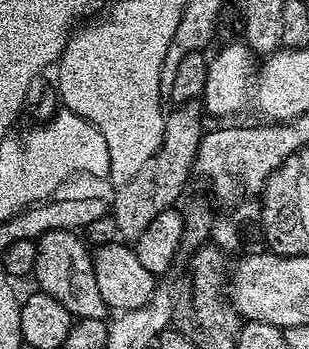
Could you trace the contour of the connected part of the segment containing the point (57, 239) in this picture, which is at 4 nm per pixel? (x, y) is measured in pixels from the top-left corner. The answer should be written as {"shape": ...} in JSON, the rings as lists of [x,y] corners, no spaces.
{"shape":[[[53,228],[50,232],[43,232],[37,237],[36,266],[32,273],[37,287],[48,293],[64,310],[70,312],[71,317],[83,320],[106,320],[108,309],[104,298],[100,298],[100,289],[96,284],[96,270],[91,249],[85,239],[77,231],[65,228]]]}

